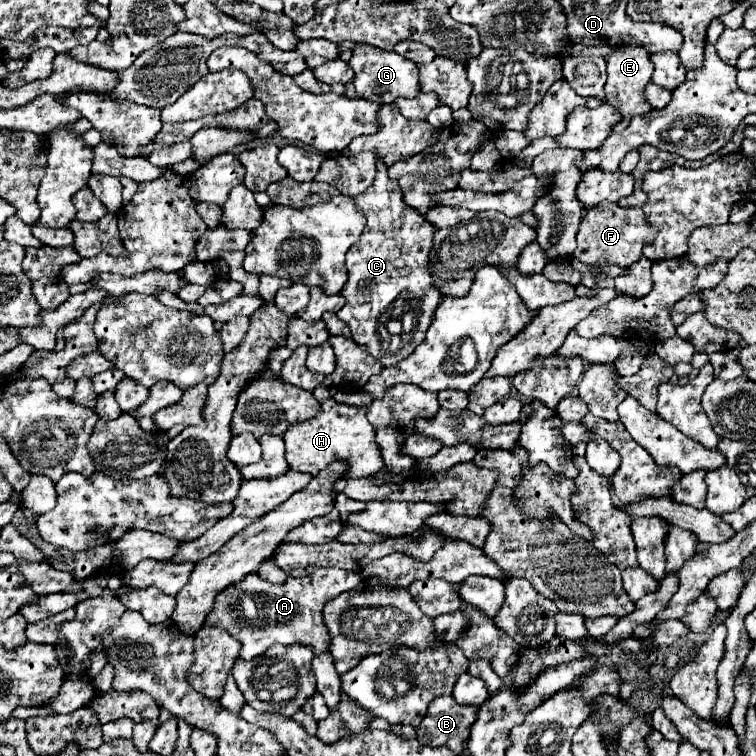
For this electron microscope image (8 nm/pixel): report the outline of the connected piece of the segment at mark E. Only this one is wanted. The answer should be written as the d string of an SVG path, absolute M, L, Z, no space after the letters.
M620 43L612 49L610 55L606 55L606 65L608 65L608 81L606 81L606 101L620 111L622 121L616 123L612 127L612 131L622 131L628 125L628 119L632 119L634 115L644 115L648 113L652 107L644 101L642 91L644 87L650 83L652 77L652 61L650 61L650 53L644 45L638 43Z

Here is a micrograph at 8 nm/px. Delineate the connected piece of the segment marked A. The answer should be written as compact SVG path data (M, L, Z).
M320 567L306 577L286 577L284 583L260 581L256 583L256 589L240 589L238 581L216 595L214 607L208 613L204 627L222 627L236 641L240 641L242 659L254 659L276 643L308 645L314 649L314 655L318 655L328 651L328 629L322 621L322 609L326 601L340 595L342 591L354 589L360 581L362 577L358 573L338 567Z

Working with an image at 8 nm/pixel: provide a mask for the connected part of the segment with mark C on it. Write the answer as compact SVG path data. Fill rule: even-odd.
M376 155L376 179L372 183L372 187L368 187L368 191L364 191L364 195L354 197L354 203L362 209L364 217L366 217L366 227L360 235L360 241L348 251L346 255L346 265L348 265L348 283L344 285L344 297L346 297L346 305L336 313L344 323L348 323L350 331L352 331L352 339L356 343L362 343L368 347L368 351L384 365L396 365L398 361L406 359L414 347L424 339L424 333L428 329L428 323L432 319L432 311L436 309L438 301L440 301L440 291L438 287L432 283L432 275L428 271L430 267L430 251L432 251L432 235L434 235L434 227L428 223L421 214L410 208L404 199L402 199L402 191L396 183L396 179L388 177L388 165L382 161L382 157ZM402 293L410 293L416 301L420 301L420 307L414 307L412 313L412 327L404 333L396 333L390 335L384 325L378 321L378 317L392 305L394 299L398 299L398 295Z

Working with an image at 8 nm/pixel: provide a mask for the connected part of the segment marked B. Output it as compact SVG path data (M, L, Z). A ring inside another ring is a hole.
M452 695L436 697L418 727L418 741L432 747L446 745L460 755L464 743L468 741L470 725L476 721L476 715L476 707L456 703Z

